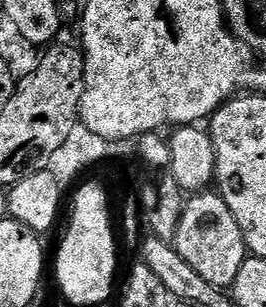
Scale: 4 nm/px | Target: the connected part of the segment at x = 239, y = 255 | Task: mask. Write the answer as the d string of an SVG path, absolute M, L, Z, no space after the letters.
M199 192L186 199L173 245L185 264L205 276L209 284L220 288L231 287L233 280L237 280L237 272L241 272L241 264L249 256L241 228L237 228L237 220L229 212L229 204L215 192Z

